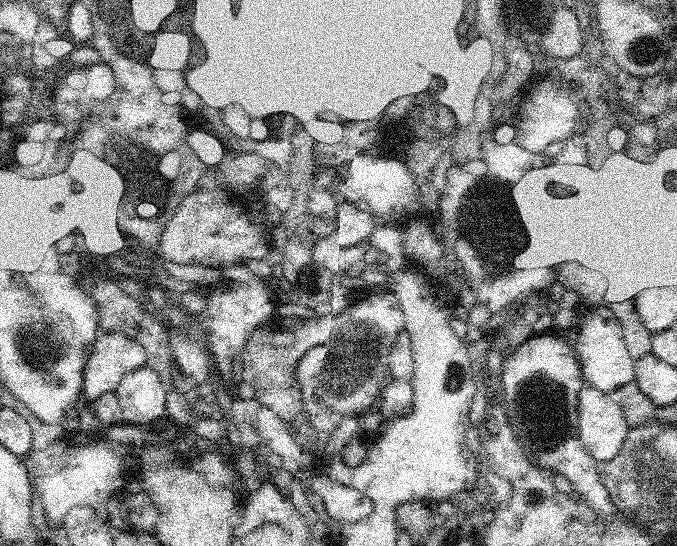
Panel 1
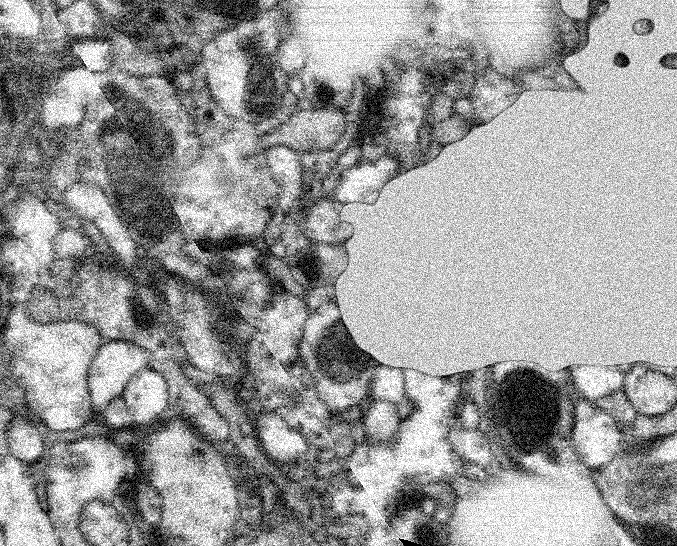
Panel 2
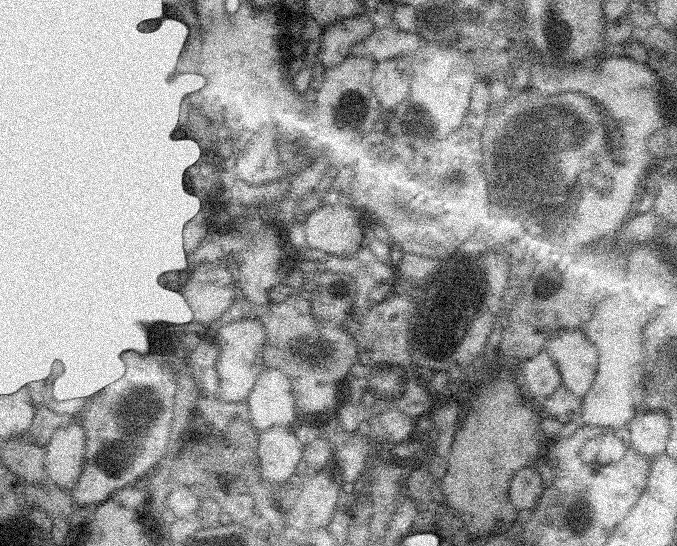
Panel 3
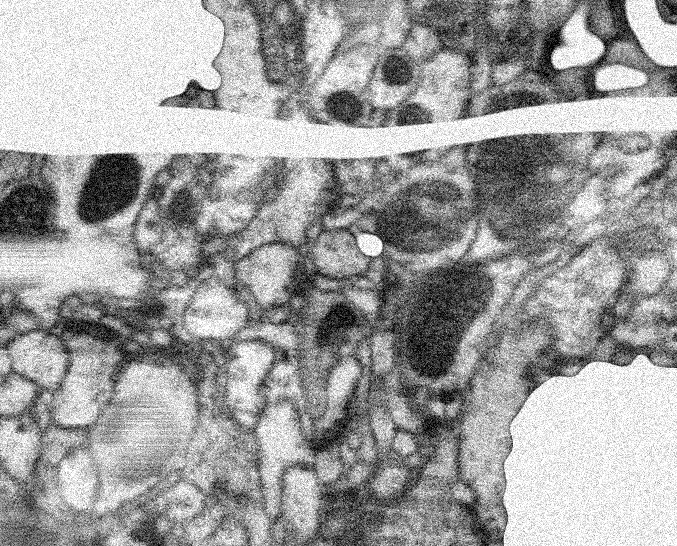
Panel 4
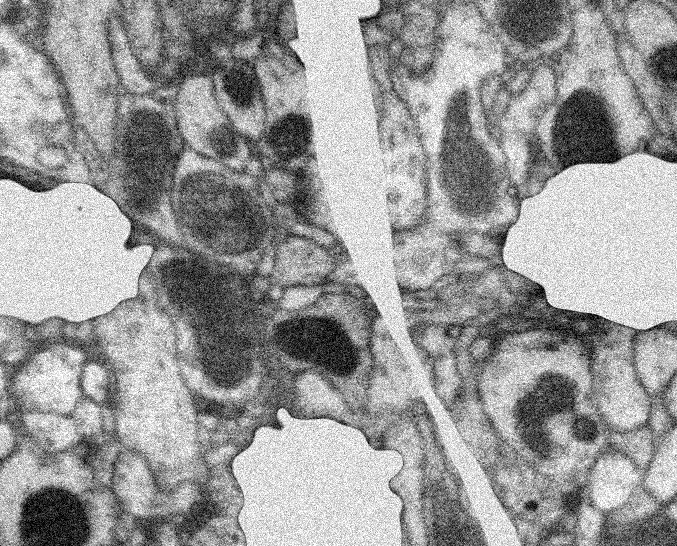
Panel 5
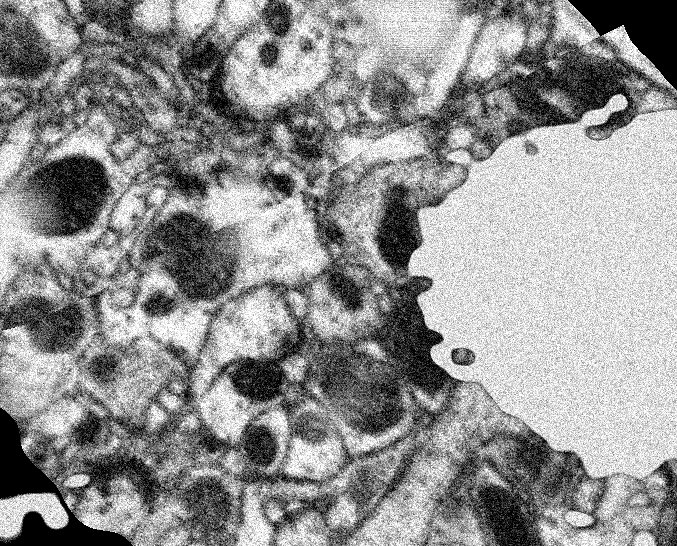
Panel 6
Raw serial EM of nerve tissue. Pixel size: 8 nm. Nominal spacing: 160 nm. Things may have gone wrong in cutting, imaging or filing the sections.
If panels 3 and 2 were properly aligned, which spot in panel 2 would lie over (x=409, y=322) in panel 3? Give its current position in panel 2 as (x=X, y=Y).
(x=252, y=312)

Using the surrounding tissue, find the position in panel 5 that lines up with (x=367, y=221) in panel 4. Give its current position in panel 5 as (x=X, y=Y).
(x=275, y=226)

